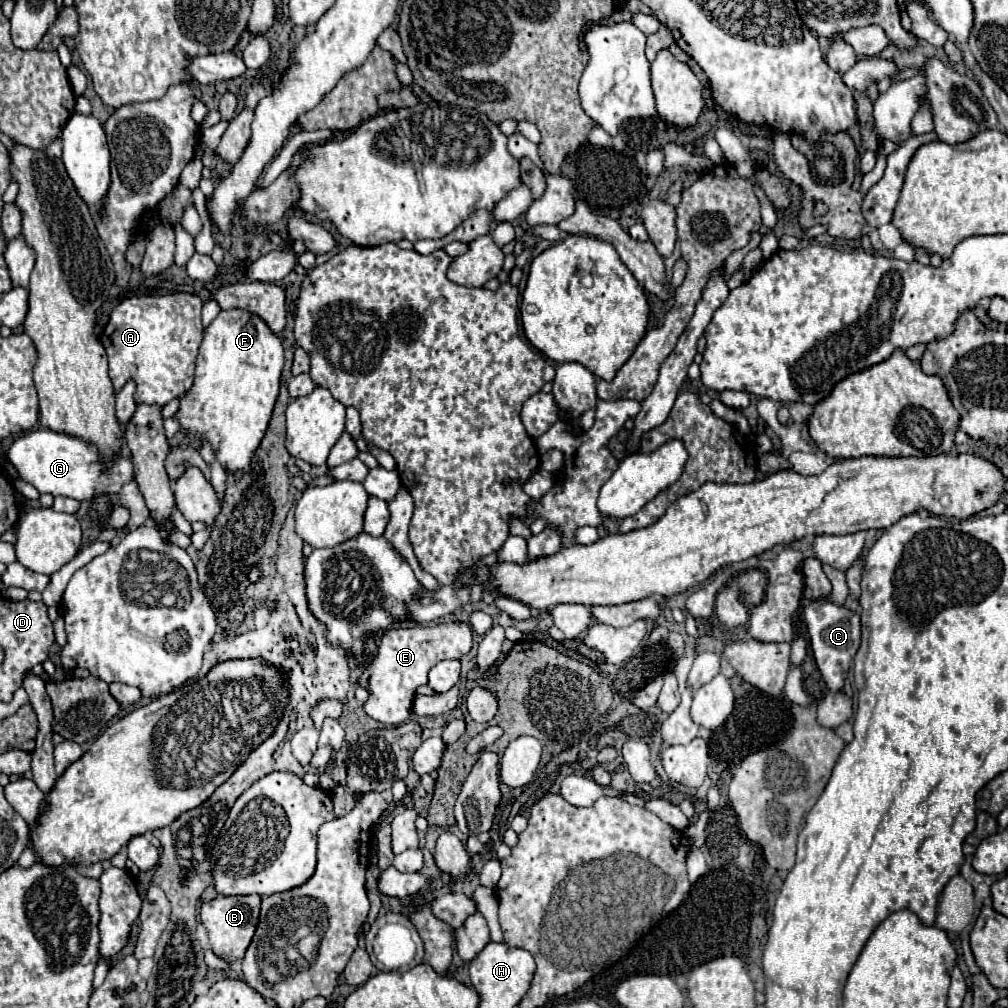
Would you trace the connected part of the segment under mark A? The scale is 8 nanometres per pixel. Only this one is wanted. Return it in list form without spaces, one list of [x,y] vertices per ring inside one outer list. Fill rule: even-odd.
[[[189,292],[163,296],[141,294],[125,298],[115,306],[101,336],[115,392],[119,392],[127,380],[133,380],[135,404],[165,406],[173,398],[183,396],[193,384],[197,348],[203,340],[201,308],[203,300]]]

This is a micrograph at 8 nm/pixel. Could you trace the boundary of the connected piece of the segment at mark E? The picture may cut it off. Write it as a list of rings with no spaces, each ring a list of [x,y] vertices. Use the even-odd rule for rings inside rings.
[[[441,624],[441,626],[411,626],[411,628],[389,628],[381,636],[379,656],[361,674],[359,686],[371,692],[365,702],[365,712],[383,724],[401,724],[409,718],[413,706],[413,694],[417,686],[427,682],[427,672],[445,658],[465,656],[471,650],[473,638],[469,624]]]

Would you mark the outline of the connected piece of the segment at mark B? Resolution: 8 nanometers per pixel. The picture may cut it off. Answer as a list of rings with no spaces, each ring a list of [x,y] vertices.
[[[257,894],[249,896],[217,896],[201,906],[201,922],[209,932],[211,950],[225,962],[235,962],[243,958],[259,920],[259,904],[261,898]]]

